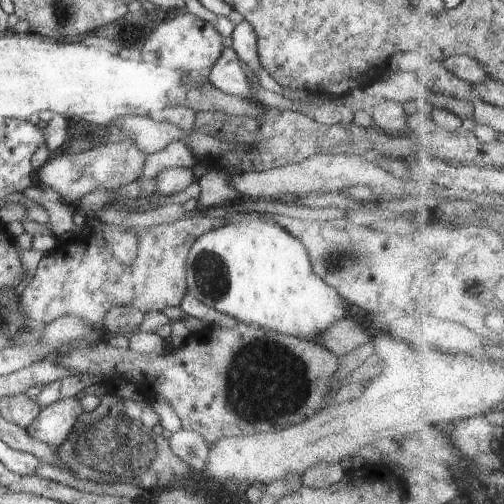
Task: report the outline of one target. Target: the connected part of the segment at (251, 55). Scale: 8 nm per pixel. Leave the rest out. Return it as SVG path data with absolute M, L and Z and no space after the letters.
M242 21L234 26L231 39L233 42L231 48L239 61L244 63L248 70L255 75L262 67L257 53L257 36L253 28L246 21Z

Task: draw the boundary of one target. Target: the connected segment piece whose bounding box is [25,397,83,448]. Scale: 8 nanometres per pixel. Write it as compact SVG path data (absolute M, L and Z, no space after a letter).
M70 397L45 406L25 428L26 432L34 440L55 448L59 447L83 412L79 401Z

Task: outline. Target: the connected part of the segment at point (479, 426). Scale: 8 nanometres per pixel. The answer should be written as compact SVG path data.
M483 416L463 420L457 426L453 424L451 434L447 436L454 448L469 460L475 459L481 452L493 452L491 449L493 426Z

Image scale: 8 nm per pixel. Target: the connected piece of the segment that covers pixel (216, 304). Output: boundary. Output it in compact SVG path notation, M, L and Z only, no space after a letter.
M237 212L221 219L225 222L218 228L201 234L191 244L184 261L186 290L203 305L245 325L271 328L280 334L314 342L314 336L335 320L351 315L350 307L312 272L304 245L270 218L271 215L265 213Z

